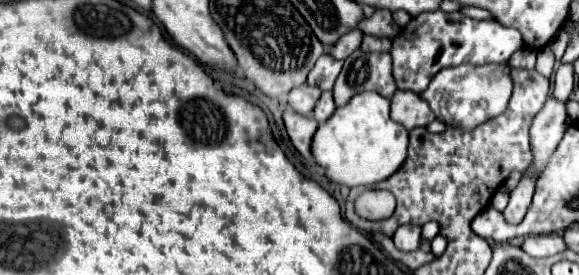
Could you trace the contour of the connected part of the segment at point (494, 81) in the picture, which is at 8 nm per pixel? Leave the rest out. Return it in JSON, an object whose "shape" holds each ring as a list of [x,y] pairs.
{"shape":[[[460,64],[452,68],[440,70],[430,86],[422,92],[422,98],[430,102],[434,114],[438,120],[444,120],[444,102],[446,102],[446,124],[448,126],[460,126],[464,130],[472,130],[478,124],[502,114],[508,106],[512,94],[512,76],[510,76],[510,64],[486,64],[486,66],[474,66],[474,64]]]}

